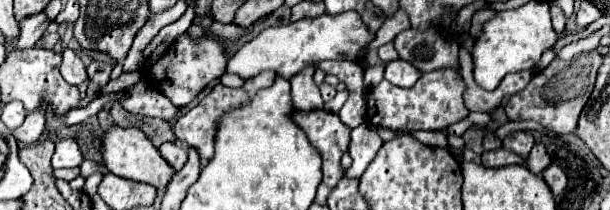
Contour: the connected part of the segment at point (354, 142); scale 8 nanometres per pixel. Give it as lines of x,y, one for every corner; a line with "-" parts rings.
361,123
359,127
355,127
351,131
351,145
349,145
353,163
345,171
345,177
359,179
363,175
363,171
367,169
367,165
373,161
381,143
383,143
381,137
375,133
375,129
369,123

